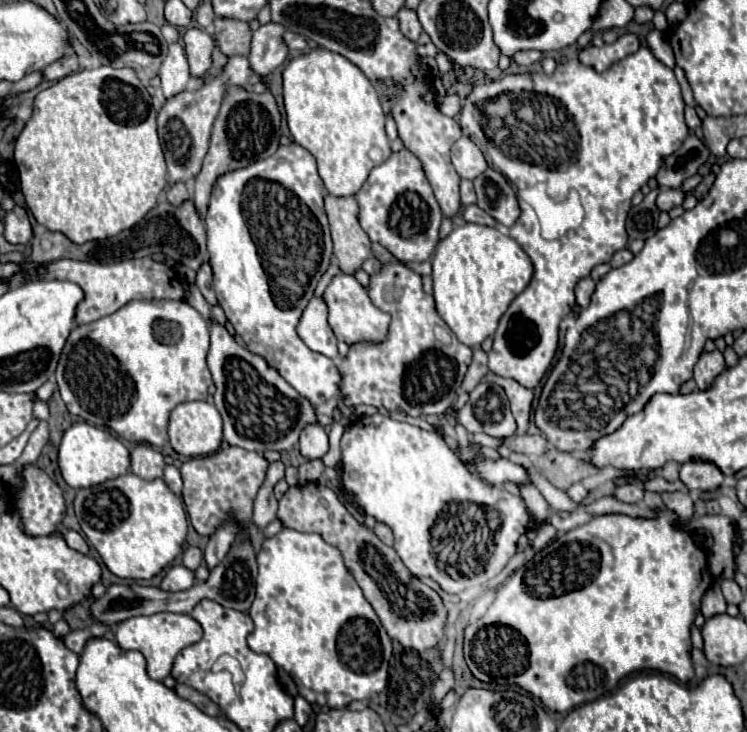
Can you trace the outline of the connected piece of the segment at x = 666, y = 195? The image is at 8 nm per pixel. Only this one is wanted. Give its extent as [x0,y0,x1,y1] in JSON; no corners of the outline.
[656,189,686,211]

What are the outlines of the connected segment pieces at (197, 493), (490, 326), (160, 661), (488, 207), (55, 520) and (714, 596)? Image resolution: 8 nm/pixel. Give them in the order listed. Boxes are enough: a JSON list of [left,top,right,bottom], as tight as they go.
[[180,447,268,537],[432,223,532,347],[114,613,202,681],[474,169,520,227],[14,467,66,535],[702,585,726,619]]

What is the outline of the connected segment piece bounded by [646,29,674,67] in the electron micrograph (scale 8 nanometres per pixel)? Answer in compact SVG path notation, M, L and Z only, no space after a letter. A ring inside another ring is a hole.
M650 31L648 35L646 35L646 45L650 47L650 51L652 51L652 55L656 57L656 59L660 59L664 65L668 65L668 67L674 67L674 53L672 53L672 47L668 45L668 41L664 39L664 35L660 33L660 31Z

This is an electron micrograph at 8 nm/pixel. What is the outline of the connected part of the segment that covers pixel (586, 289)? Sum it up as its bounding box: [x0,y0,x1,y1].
[576,277,596,307]

